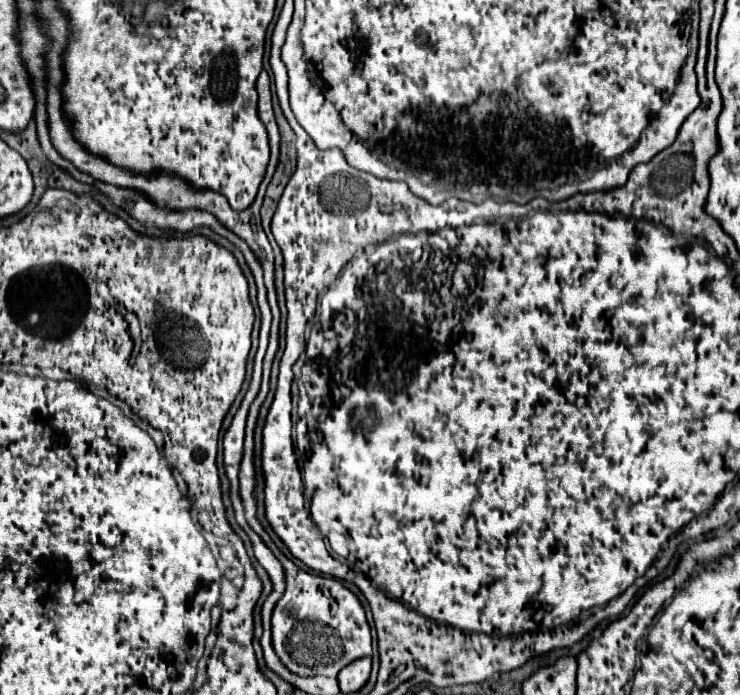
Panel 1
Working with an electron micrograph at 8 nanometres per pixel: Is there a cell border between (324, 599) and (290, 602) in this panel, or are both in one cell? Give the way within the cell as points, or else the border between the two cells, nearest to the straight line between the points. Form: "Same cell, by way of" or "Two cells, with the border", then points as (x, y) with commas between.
Same cell, by way of (307, 599)

